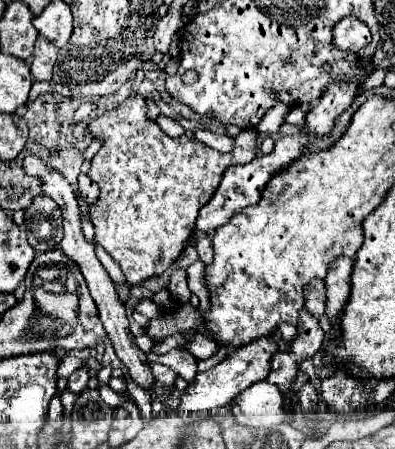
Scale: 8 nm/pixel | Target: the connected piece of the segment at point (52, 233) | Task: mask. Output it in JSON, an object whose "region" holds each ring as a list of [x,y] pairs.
{"region":[[[37,196],[25,210],[25,232],[35,254],[41,254],[41,246],[59,248],[63,238],[61,212],[49,196]]]}

